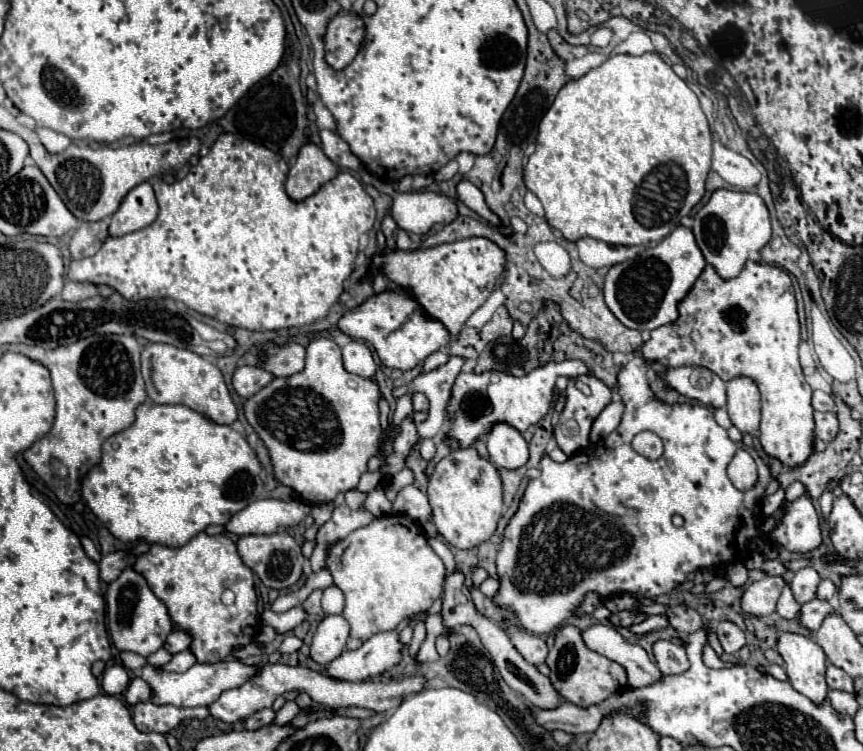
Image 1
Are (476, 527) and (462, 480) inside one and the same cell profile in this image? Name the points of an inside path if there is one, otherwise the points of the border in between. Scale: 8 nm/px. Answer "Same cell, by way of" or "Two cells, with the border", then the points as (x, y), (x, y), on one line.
Same cell, by way of (478, 525)

